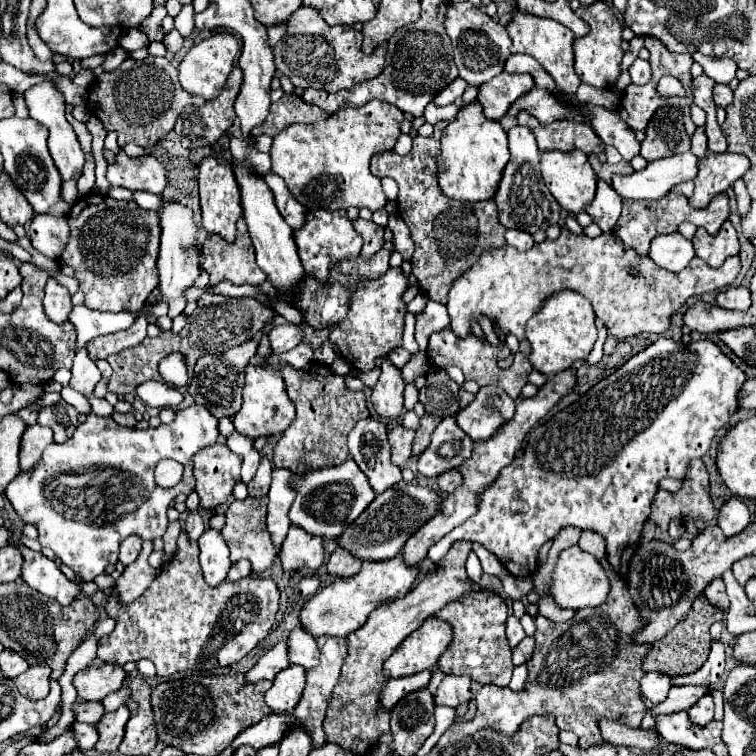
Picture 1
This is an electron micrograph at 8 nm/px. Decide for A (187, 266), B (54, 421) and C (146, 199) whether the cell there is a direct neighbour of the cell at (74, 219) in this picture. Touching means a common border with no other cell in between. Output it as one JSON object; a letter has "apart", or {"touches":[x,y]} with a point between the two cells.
{"A":{"touches":[158,248]},"B":"apart","C":{"touches":[142,207]}}

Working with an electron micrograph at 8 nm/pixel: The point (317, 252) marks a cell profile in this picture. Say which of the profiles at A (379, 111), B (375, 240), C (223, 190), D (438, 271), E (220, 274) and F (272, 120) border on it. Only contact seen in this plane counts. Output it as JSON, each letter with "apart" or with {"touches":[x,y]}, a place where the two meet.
{"A":{"touches":[328,210]},"B":{"touches":[360,236]},"C":"apart","D":"apart","E":"apart","F":"apart"}

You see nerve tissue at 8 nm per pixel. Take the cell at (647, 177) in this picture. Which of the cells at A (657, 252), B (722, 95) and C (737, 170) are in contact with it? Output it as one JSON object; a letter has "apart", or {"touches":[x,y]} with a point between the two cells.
{"A":"apart","B":"apart","C":{"touches":[697,169]}}

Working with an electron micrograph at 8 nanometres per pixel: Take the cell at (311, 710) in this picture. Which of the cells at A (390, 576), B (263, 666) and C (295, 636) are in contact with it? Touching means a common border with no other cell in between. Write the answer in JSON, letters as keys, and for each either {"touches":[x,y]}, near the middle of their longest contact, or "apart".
{"A":{"touches":[330,635]},"B":"apart","C":{"touches":[319,655]}}

